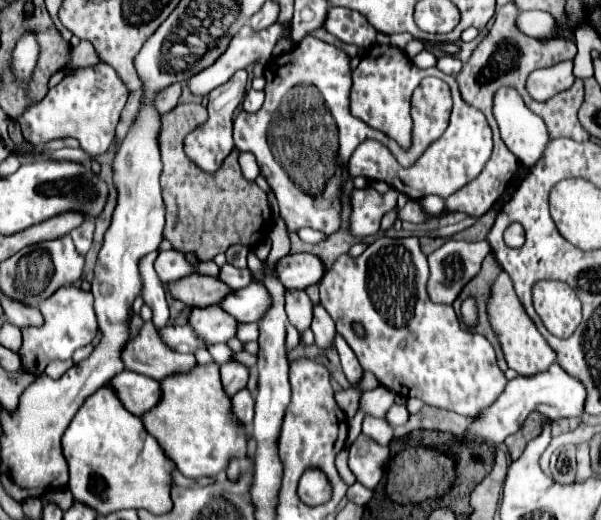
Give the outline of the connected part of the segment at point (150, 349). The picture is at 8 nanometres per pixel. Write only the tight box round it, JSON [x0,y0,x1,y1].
[120,323,196,381]

